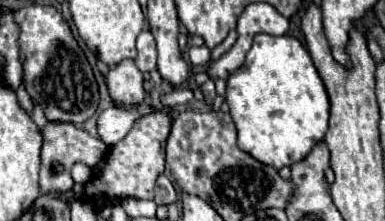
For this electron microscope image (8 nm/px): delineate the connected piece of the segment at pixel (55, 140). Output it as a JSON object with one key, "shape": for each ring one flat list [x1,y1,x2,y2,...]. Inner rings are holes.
{"shape":[[48,122,42,128,42,136,44,136,44,144,42,144,42,168,40,168,40,192,66,192,66,196,70,198,70,202,74,202,72,198,72,176,70,170,76,162,82,162,86,166,94,166,106,152,106,146,102,140,92,138,88,132,76,128,70,122]]}

